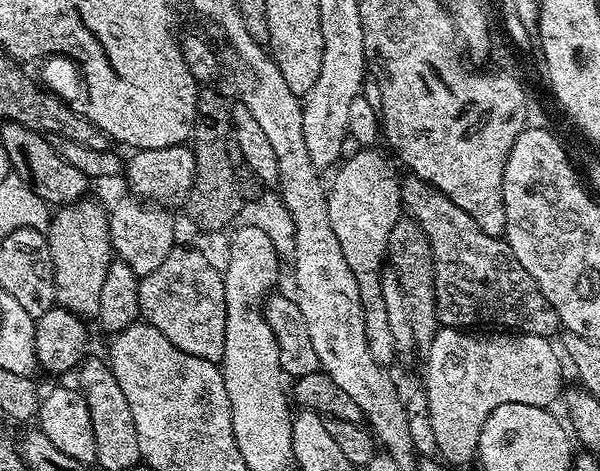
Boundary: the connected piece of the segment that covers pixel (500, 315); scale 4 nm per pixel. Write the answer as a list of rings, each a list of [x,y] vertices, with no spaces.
[[[412,175],[401,182],[401,200],[408,214],[423,227],[435,259],[437,320],[442,326],[469,331],[472,325],[494,325],[497,331],[555,338],[563,326],[555,307],[527,275],[527,267],[515,259],[509,242],[487,235],[463,207],[455,207],[447,195]]]

